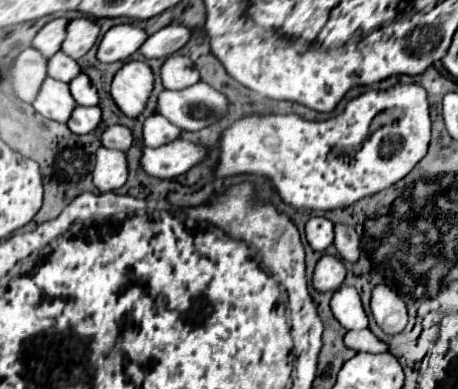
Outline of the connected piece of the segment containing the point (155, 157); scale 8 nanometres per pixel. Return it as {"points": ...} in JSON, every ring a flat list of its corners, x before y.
{"points":[[177,139,157,149,145,147,143,157,141,157,141,167,149,175,163,177,163,179,175,179,187,173,191,167,199,165,205,157,207,157,205,145]]}

